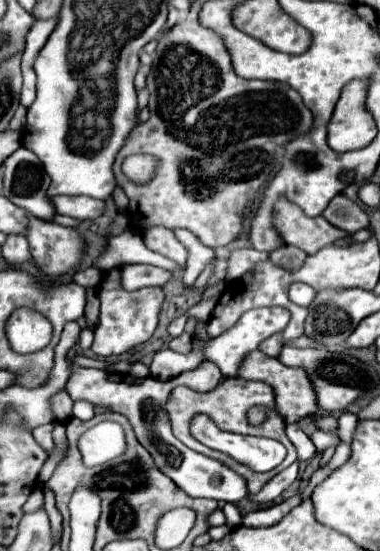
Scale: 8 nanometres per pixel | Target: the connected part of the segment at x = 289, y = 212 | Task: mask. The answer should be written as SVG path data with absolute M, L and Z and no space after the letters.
M279 199L277 203L275 227L287 245L295 245L303 249L307 255L315 255L315 251L335 241L353 243L349 233L333 227L323 217L303 215L303 211L287 199Z

